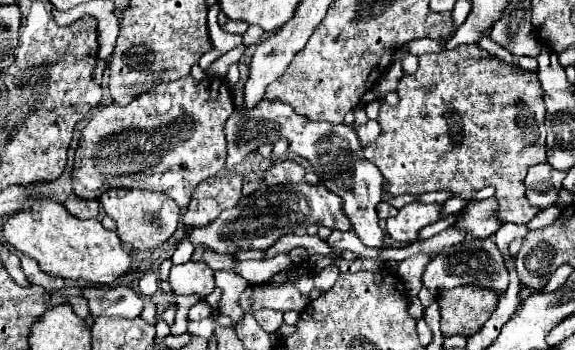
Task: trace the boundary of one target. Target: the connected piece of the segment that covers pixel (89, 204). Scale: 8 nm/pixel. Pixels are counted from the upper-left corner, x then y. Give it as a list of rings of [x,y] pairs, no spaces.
[[[67,199],[65,209],[69,209],[69,213],[79,217],[79,219],[93,219],[99,213],[99,201],[95,201],[95,199],[91,199],[91,201]]]

